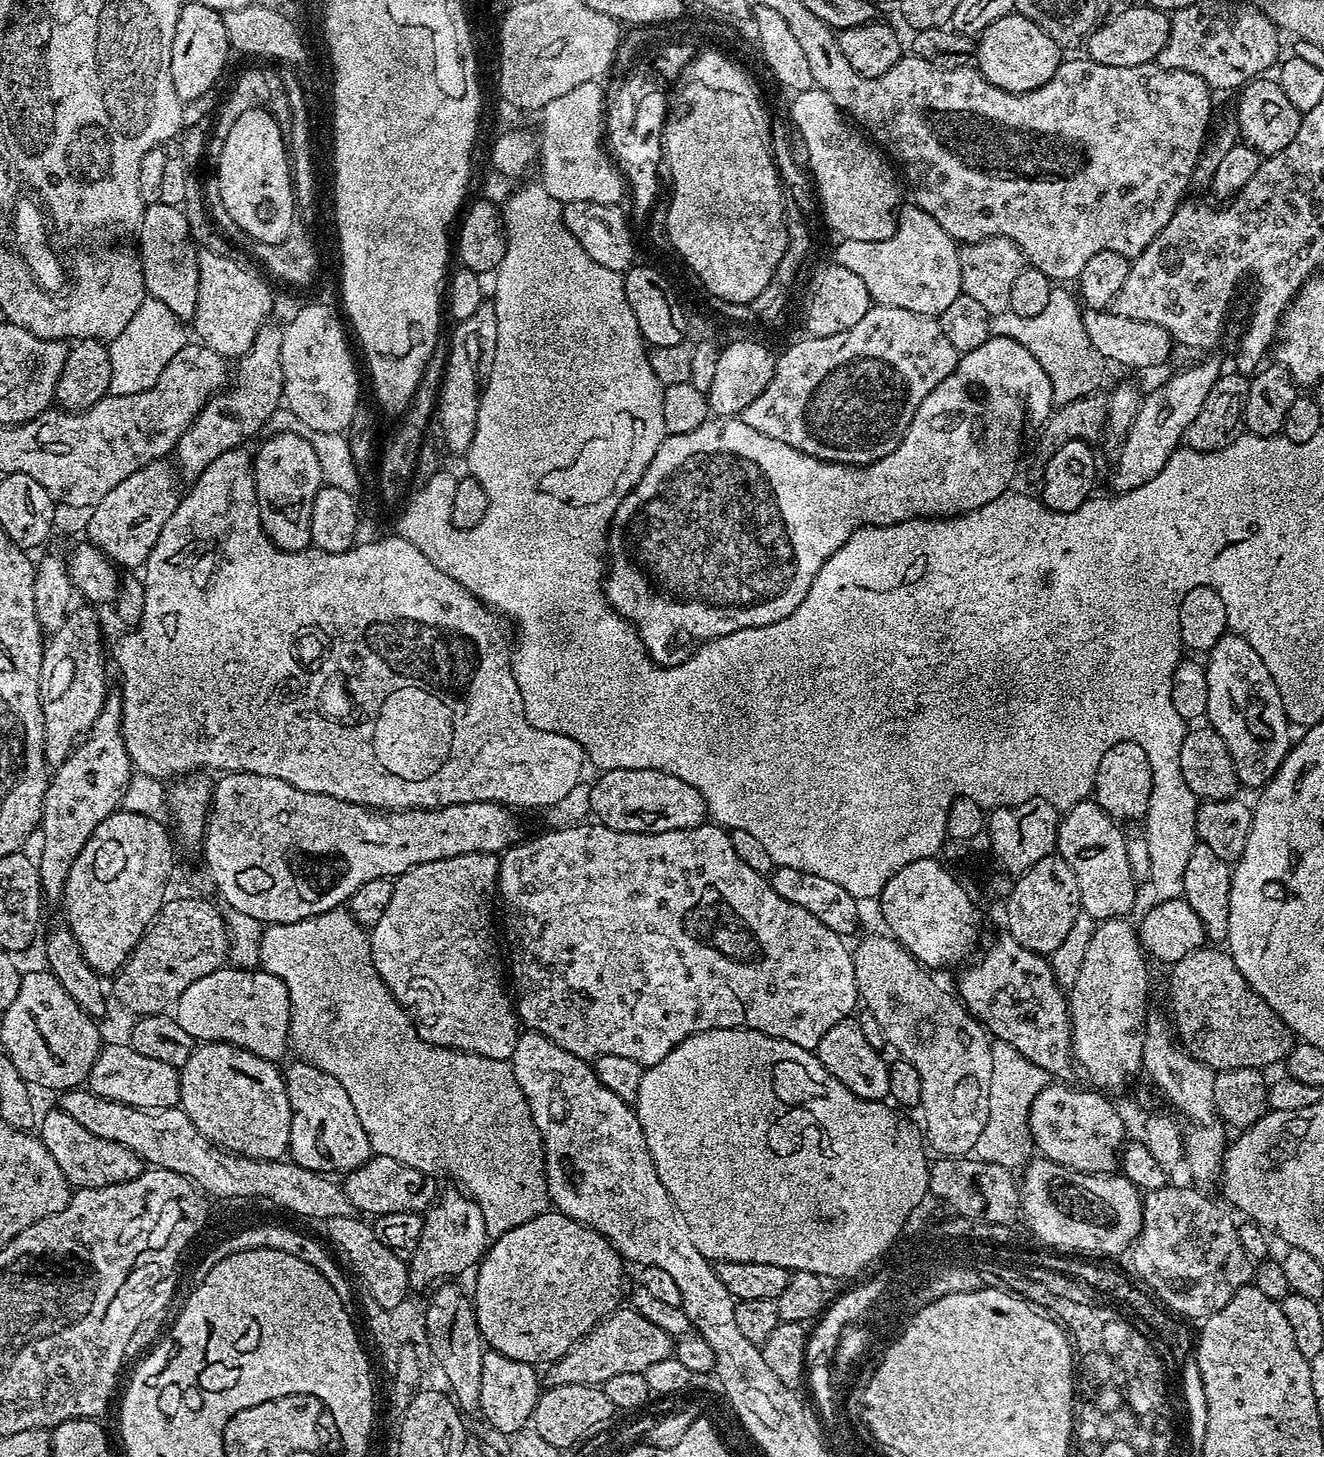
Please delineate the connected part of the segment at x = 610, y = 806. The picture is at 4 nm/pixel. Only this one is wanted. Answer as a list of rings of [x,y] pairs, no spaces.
[[[609,768],[591,785],[591,815],[605,828],[619,832],[673,832],[696,828],[709,815],[703,794],[690,782],[649,768]]]

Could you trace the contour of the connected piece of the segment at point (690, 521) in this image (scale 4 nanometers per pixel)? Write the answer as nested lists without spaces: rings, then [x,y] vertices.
[[[992,336],[982,346],[978,346],[978,350],[963,353],[955,370],[942,378],[942,382],[938,382],[938,386],[934,386],[934,390],[930,390],[926,398],[922,398],[922,406],[918,406],[910,426],[895,447],[885,451],[879,459],[863,466],[829,462],[817,455],[808,456],[799,447],[795,448],[795,443],[770,438],[754,430],[754,426],[746,426],[742,418],[709,418],[702,426],[686,434],[665,435],[653,460],[615,505],[610,523],[612,529],[606,536],[607,551],[612,551],[612,565],[607,565],[606,579],[603,581],[609,605],[624,619],[632,621],[640,639],[644,641],[644,647],[648,649],[648,655],[661,666],[683,664],[698,642],[716,640],[719,636],[734,634],[738,630],[778,622],[802,604],[802,598],[806,598],[818,570],[822,570],[826,561],[848,541],[850,534],[857,528],[869,524],[897,524],[903,520],[921,518],[955,518],[1003,496],[1009,487],[1008,479],[1012,476],[1012,459],[1016,456],[1016,435],[1020,432],[1023,408],[1028,411],[1029,418],[1036,426],[1043,425],[1054,411],[1051,382],[1039,362],[1032,357],[1030,350],[1023,348],[1010,337]]]

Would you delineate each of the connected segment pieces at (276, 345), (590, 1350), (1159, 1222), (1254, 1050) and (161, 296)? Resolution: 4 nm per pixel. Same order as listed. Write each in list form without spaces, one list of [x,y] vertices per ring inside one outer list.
[[[265,326],[260,329],[260,333],[254,338],[250,350],[239,357],[234,364],[234,380],[236,376],[236,385],[232,389],[221,390],[206,402],[206,406],[194,418],[194,422],[187,430],[180,435],[174,449],[174,464],[181,473],[185,472],[189,478],[195,478],[210,466],[210,462],[217,460],[219,456],[229,451],[231,448],[239,447],[251,436],[256,436],[264,428],[264,423],[276,412],[276,407],[281,407],[282,397],[284,395],[284,375],[282,374],[282,358],[280,357],[280,347],[284,337],[284,328],[272,328]]]
[[[621,1307],[611,1313],[575,1344],[555,1364],[547,1365],[547,1383],[554,1384],[594,1384],[603,1386],[618,1374],[638,1374],[654,1362],[669,1359],[674,1352],[674,1340],[666,1330],[659,1329],[642,1317],[638,1310]]]
[[[1167,1184],[1156,1192],[1143,1195],[1143,1226],[1130,1250],[1132,1266],[1140,1281],[1159,1303],[1179,1317],[1205,1319],[1212,1316],[1230,1300],[1239,1288],[1247,1287],[1253,1279],[1253,1263],[1246,1258],[1238,1241],[1236,1224],[1210,1198],[1190,1186]]]
[[[1205,946],[1197,952],[1186,954],[1177,964],[1171,965],[1168,976],[1168,992],[1172,995],[1171,1023],[1181,1048],[1195,1060],[1216,1072],[1228,1072],[1232,1068],[1267,1069],[1267,1064],[1287,1061],[1292,1055],[1294,1037],[1292,1031],[1270,1010],[1270,1006],[1242,978],[1238,966],[1227,951],[1216,946]]]
[[[169,204],[147,205],[140,223],[138,251],[145,293],[170,306],[181,322],[188,322],[195,317],[198,302],[198,247],[192,241],[192,228],[184,211],[183,207],[175,208]]]

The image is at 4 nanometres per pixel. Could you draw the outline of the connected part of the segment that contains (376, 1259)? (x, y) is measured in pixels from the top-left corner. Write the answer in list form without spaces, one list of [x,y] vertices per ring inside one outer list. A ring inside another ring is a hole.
[[[339,1216],[327,1221],[328,1236],[332,1239],[333,1246],[352,1263],[353,1270],[360,1275],[360,1280],[364,1283],[363,1291],[368,1292],[370,1298],[374,1298],[374,1302],[378,1302],[378,1306],[396,1310],[407,1294],[410,1294],[407,1263],[400,1260],[398,1254],[394,1254],[394,1250],[390,1250],[386,1246],[382,1246],[382,1242],[378,1242],[378,1238],[372,1232],[371,1223],[365,1222],[363,1219],[360,1219],[361,1221],[356,1219],[360,1218]]]

